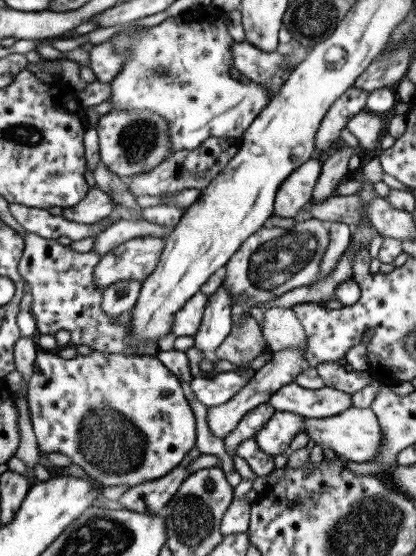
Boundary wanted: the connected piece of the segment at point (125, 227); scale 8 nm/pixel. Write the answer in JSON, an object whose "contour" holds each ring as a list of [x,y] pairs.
{"contour":[[[117,220],[95,236],[90,251],[95,252],[97,256],[103,256],[117,245],[132,238],[157,237],[163,239],[170,230],[165,225],[149,223],[146,220]]]}

